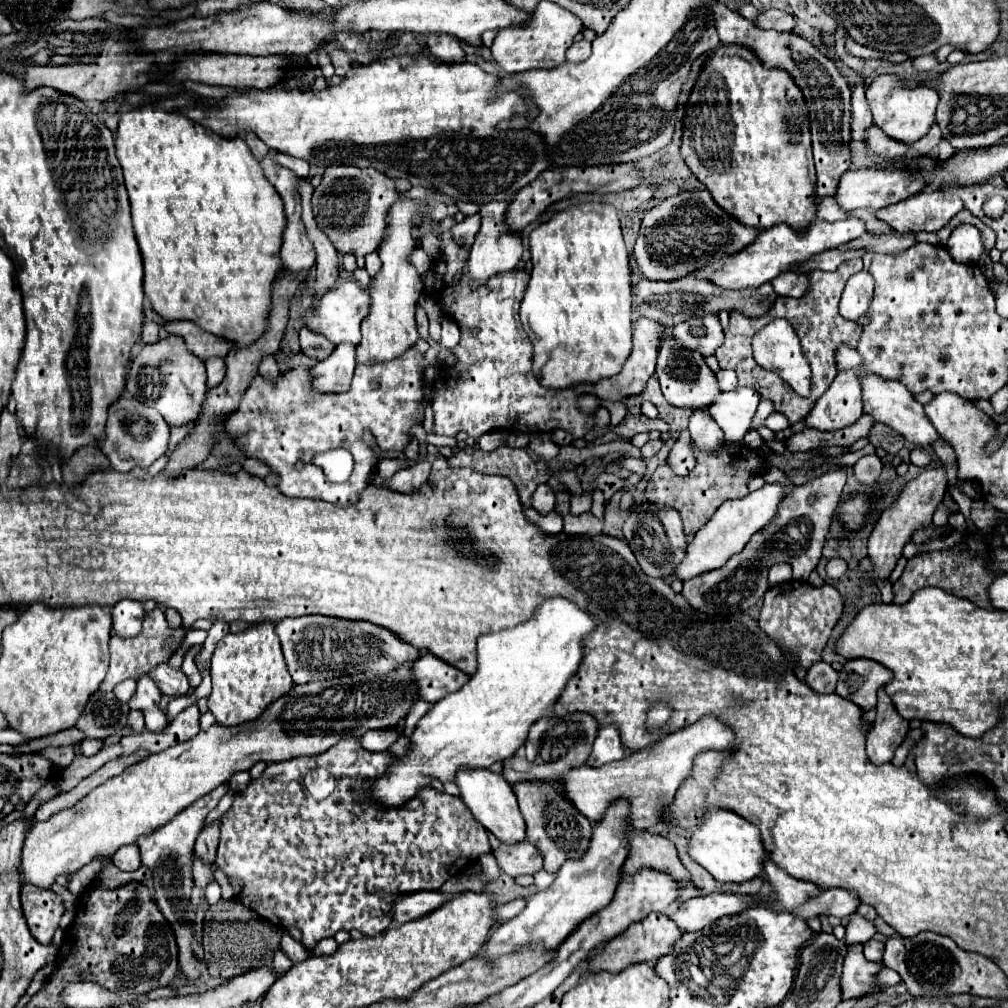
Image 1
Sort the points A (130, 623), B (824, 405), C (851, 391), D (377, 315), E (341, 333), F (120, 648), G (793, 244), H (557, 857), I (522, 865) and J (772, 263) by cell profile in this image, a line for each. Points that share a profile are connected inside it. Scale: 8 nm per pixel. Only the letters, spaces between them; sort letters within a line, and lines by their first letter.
A
B C
D
E
F
G J
H
I

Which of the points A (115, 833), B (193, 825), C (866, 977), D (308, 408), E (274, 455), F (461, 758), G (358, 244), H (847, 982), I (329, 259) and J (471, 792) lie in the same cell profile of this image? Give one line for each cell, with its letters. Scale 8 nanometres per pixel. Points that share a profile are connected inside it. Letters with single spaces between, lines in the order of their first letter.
A
B
C H
D E
F
G
I
J

